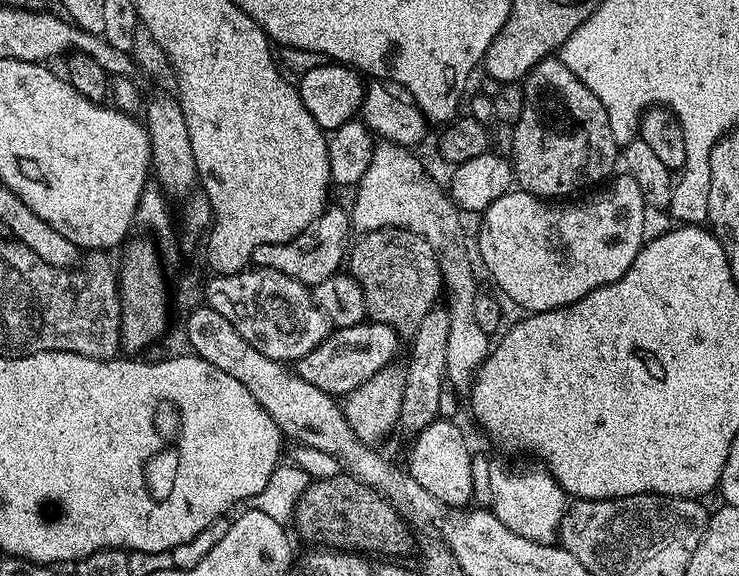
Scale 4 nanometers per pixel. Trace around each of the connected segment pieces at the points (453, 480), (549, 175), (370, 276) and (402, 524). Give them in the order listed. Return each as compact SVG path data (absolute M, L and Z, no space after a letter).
M438 418L430 426L415 433L410 452L408 471L438 502L446 502L451 508L464 508L472 500L472 456L464 441L464 432L445 418Z
M549 58L539 60L529 71L528 75L522 81L524 90L524 106L522 114L516 119L512 132L512 152L510 151L510 159L512 166L516 170L516 184L523 191L541 198L556 198L552 196L568 196L571 192L576 192L579 188L584 188L587 184L596 184L603 176L611 177L613 175L612 167L618 164L618 141L614 138L614 134L610 130L610 118L606 114L606 110L602 106L602 102L595 96L589 88L570 69L564 65L559 58Z
M380 229L361 235L356 241L346 264L352 267L350 275L362 286L368 316L377 324L389 324L398 334L415 333L442 296L439 256L421 236L406 229Z
M347 474L313 479L298 498L294 525L308 546L323 546L333 550L355 550L360 554L381 552L384 558L408 556L417 547L409 521L396 510L396 505L379 492Z

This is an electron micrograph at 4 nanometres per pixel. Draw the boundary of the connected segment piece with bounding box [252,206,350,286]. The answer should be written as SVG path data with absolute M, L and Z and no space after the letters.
M325 207L321 216L313 224L306 226L306 230L298 234L298 238L290 238L290 242L281 244L258 246L258 250L254 250L252 255L252 264L258 268L278 270L309 286L326 282L326 278L337 275L345 263L346 249L350 244L350 216L345 209L343 212L340 208L332 207Z

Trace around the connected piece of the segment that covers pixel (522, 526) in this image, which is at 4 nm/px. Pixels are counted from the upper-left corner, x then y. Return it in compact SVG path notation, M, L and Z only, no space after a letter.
M545 470L541 476L512 476L512 480L496 476L496 484L490 492L496 496L490 510L502 526L510 526L514 534L522 534L522 538L530 538L539 544L550 544L557 539L570 500L551 472Z

